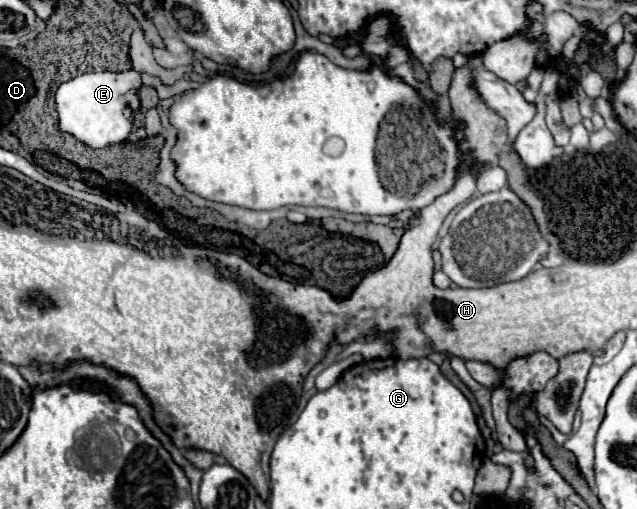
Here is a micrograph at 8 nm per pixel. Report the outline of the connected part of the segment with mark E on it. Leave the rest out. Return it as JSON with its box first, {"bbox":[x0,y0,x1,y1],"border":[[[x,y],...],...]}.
{"bbox":[56,69,142,149],"border":[[[132,69],[118,73],[110,71],[84,73],[62,83],[56,91],[58,129],[94,149],[126,141],[132,129],[132,119],[126,119],[122,109],[126,103],[132,105],[134,111],[140,109],[138,99],[140,87],[142,87],[140,73]]]}

